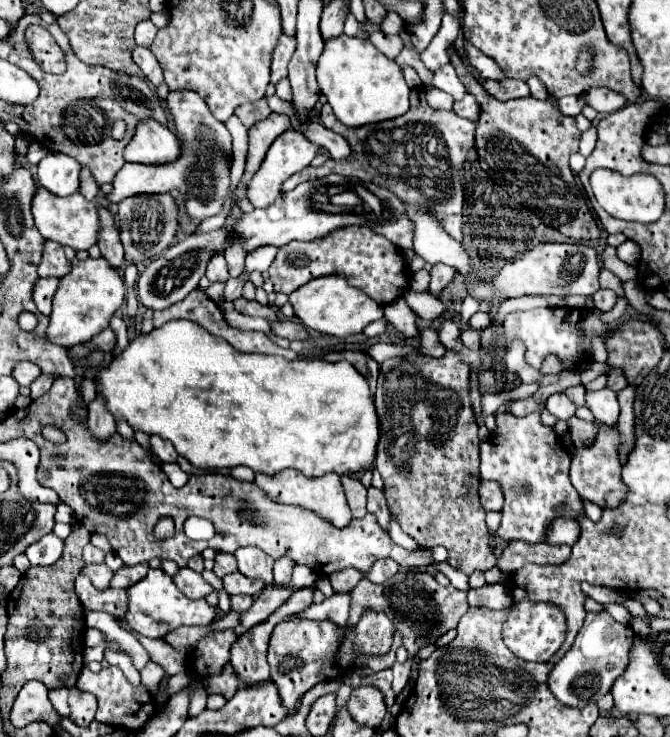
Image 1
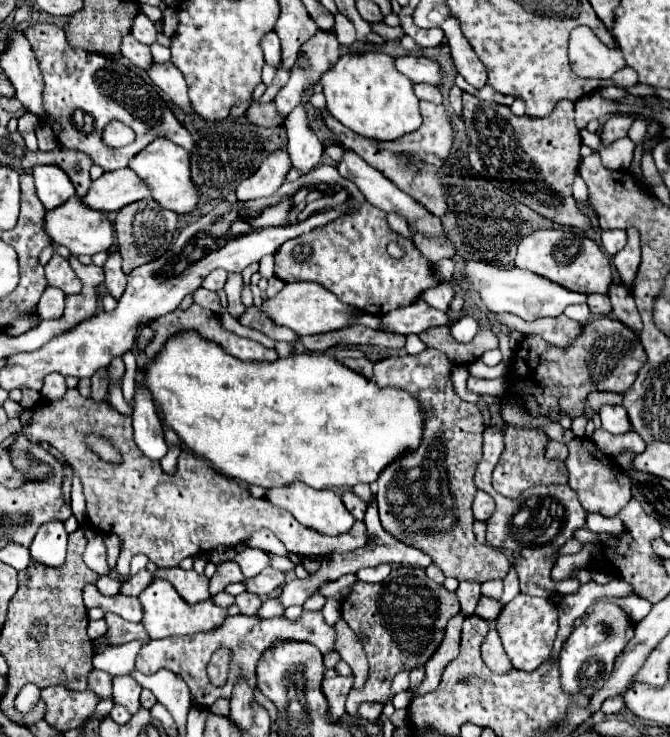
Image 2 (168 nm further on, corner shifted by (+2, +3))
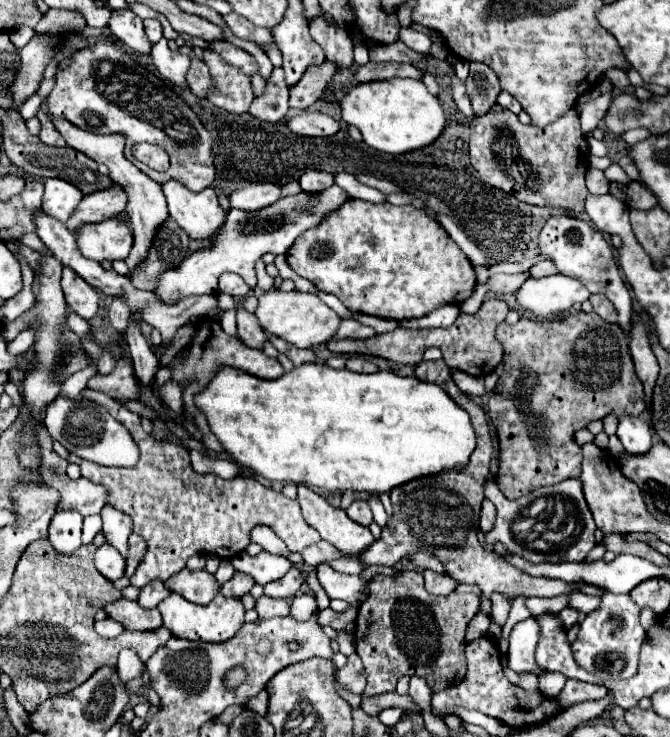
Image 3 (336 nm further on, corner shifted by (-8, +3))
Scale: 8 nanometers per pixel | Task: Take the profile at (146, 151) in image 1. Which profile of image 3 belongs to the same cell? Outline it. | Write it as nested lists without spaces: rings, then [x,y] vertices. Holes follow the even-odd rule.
[[[168,180],[162,184],[162,190],[168,200],[170,218],[174,218],[190,238],[212,238],[224,222],[226,212],[220,208],[212,186],[202,192],[190,192],[182,182]]]

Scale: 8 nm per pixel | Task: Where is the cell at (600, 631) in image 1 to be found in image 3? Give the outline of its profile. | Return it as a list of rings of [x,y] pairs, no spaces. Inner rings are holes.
[[[610,592],[604,594],[600,608],[590,612],[580,624],[578,638],[572,644],[574,660],[600,680],[622,680],[634,676],[638,666],[638,652],[646,638],[646,630],[640,626],[638,614],[640,606],[632,602],[630,596]]]

